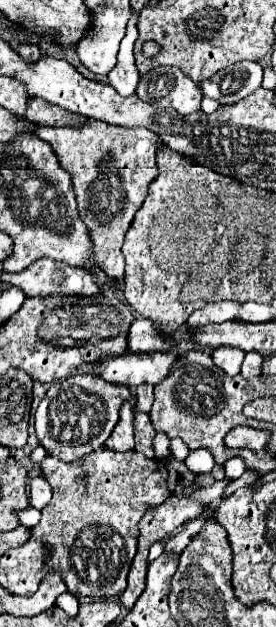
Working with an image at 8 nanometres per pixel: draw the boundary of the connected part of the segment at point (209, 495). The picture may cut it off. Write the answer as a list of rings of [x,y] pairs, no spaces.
[[[221,479],[221,481],[215,481],[211,487],[205,487],[205,491],[203,491],[203,499],[207,499],[207,503],[217,503],[217,499],[221,499],[223,497],[223,493],[225,493],[225,489],[227,489],[227,485],[231,483],[231,479]]]

